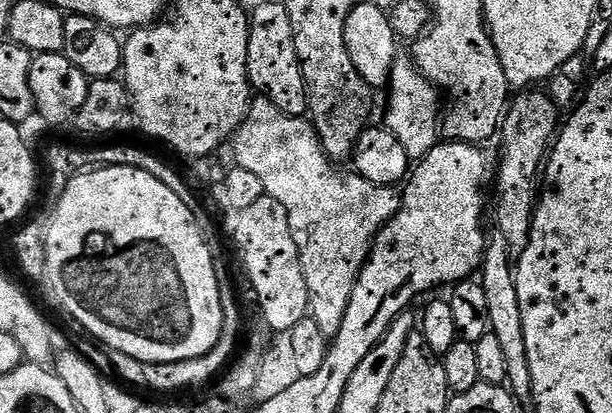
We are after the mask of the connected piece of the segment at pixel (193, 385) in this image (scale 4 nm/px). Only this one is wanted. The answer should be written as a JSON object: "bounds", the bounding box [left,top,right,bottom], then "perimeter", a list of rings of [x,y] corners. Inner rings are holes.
{"bounds":[104,283,242,393],"perimeter":[[[228,283],[220,284],[220,299],[222,300],[222,334],[216,347],[212,347],[212,351],[208,351],[208,355],[200,355],[196,359],[176,363],[144,363],[115,349],[106,349],[104,355],[106,355],[107,363],[128,384],[146,384],[154,393],[182,393],[185,389],[198,389],[201,385],[208,384],[215,376],[214,381],[231,364],[232,358],[235,356],[234,348],[238,345],[238,324],[242,321],[241,315],[238,314],[238,301],[234,298],[234,289]]]}

